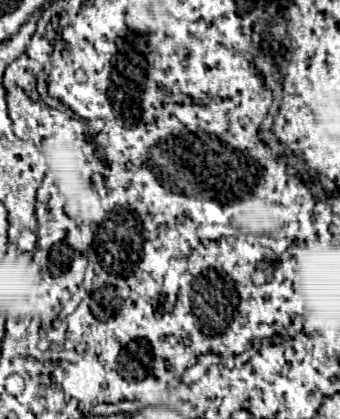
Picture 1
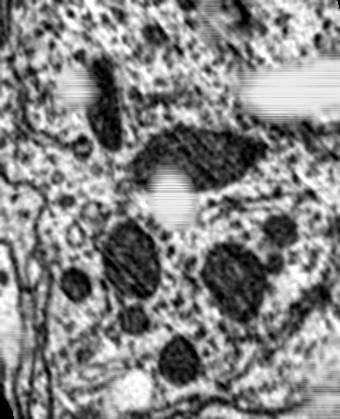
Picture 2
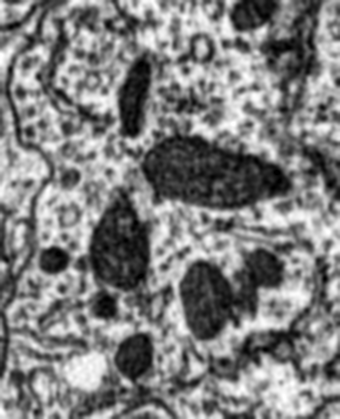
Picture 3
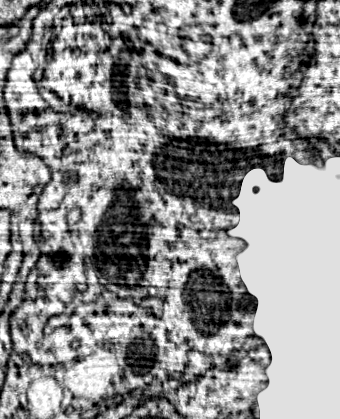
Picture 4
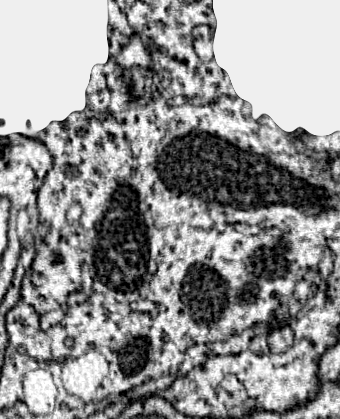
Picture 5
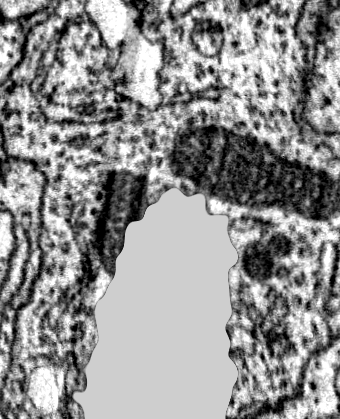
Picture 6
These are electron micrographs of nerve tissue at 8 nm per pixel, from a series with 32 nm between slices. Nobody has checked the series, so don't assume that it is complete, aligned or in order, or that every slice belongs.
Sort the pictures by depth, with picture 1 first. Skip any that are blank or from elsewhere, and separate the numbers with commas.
1, 2, 3, 4, 5, 6

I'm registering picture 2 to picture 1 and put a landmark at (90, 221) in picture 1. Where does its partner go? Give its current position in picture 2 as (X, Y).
(97, 249)

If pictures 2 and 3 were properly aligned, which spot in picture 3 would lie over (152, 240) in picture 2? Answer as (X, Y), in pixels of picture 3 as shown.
(146, 233)

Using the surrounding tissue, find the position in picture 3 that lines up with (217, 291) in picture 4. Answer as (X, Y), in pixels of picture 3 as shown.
(213, 285)

